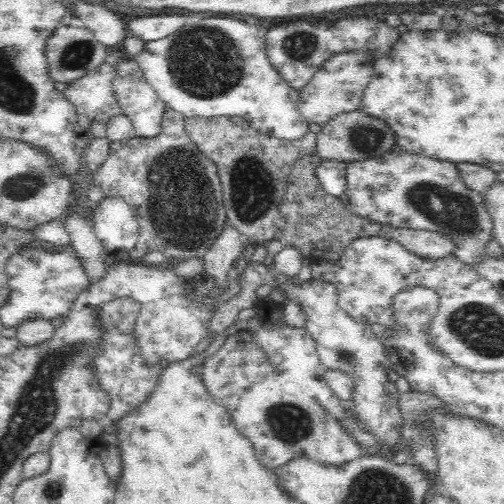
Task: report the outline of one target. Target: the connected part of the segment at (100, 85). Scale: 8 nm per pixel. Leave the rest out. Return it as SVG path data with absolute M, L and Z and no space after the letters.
M109 63L99 64L94 70L80 77L80 80L72 82L64 91L64 96L74 105L77 115L84 115L89 121L105 123L108 118L122 113L122 107L115 97L113 78L116 72L115 65Z

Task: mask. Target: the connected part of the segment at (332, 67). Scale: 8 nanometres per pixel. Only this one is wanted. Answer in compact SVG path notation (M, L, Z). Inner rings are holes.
M342 52L326 60L324 66L299 90L298 109L309 124L324 125L336 116L359 110L366 84L372 76L373 65L367 52Z

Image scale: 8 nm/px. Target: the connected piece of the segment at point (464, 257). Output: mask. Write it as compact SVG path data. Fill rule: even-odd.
M396 146L392 151L368 160L355 160L346 166L346 196L349 208L360 218L394 228L440 231L456 241L454 256L464 263L486 257L485 246L492 239L492 223L484 208L481 192L468 188L459 177L456 165L450 161L436 160L426 155L412 154Z

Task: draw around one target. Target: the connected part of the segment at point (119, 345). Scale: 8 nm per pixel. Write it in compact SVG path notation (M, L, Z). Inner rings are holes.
M129 296L125 300L120 301L119 304L108 304L103 306L101 311L101 323L105 326L107 334L105 335L103 346L98 350L98 356L94 358L95 366L93 370L97 373L100 381L100 387L104 388L104 391L110 392L110 408L108 415L113 421L123 417L128 411L136 408L141 402L153 391L158 376L162 374L160 367L148 367L138 349L134 347L134 341L132 341L132 330L134 330L134 323L138 318L141 310L141 304L138 301L132 300Z

